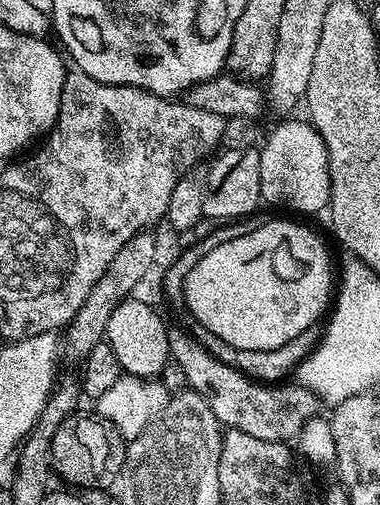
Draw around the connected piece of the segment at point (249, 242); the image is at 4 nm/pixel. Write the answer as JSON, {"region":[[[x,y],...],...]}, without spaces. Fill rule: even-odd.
{"region":[[[269,221],[266,225],[257,225],[254,229],[238,232],[235,239],[230,239],[227,243],[219,243],[219,247],[214,247],[191,267],[191,271],[185,280],[183,290],[183,302],[189,308],[189,313],[202,325],[204,332],[208,336],[222,340],[228,345],[230,350],[242,349],[243,351],[271,351],[283,347],[283,343],[291,343],[295,335],[303,335],[303,331],[314,328],[318,323],[317,320],[326,316],[327,310],[331,305],[331,294],[335,289],[335,265],[329,262],[329,249],[308,229],[305,225],[300,225],[297,221]]]}

